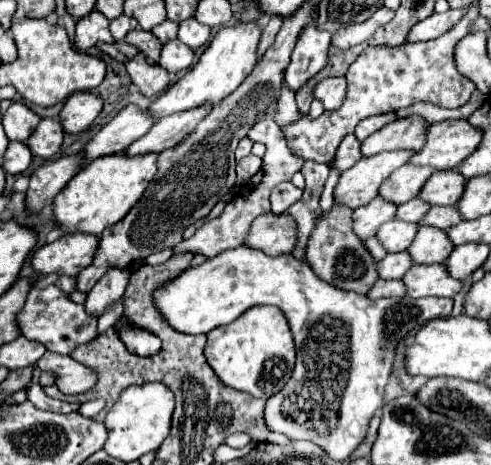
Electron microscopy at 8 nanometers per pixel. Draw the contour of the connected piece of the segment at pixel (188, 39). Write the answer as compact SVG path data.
M189 18L189 20L183 20L179 24L179 40L185 42L189 48L197 50L199 46L203 46L207 42L211 34L211 28L209 26L203 26L201 22L197 22L195 18Z

